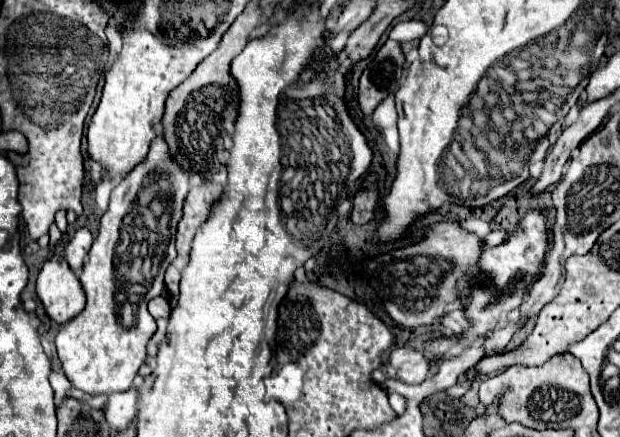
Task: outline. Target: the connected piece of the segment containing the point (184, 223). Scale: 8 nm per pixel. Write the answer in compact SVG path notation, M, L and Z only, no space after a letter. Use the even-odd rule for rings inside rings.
M209 182L201 186L191 186L185 202L183 202L183 216L177 224L177 258L169 264L165 272L165 284L169 290L169 306L175 308L177 296L179 296L179 278L183 268L189 262L189 252L191 252L191 242L195 232L207 222L213 206L221 200L221 184Z

